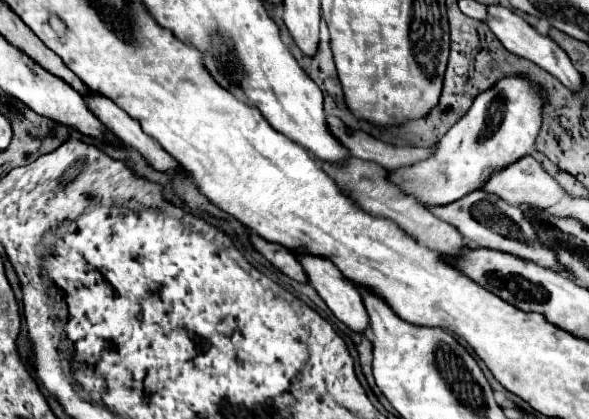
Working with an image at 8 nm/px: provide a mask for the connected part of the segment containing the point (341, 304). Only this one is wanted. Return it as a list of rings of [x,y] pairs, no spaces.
[[[297,254],[297,260],[303,264],[309,284],[319,292],[329,310],[339,322],[357,334],[365,334],[369,328],[369,314],[363,306],[359,290],[341,276],[337,266],[319,256]]]

